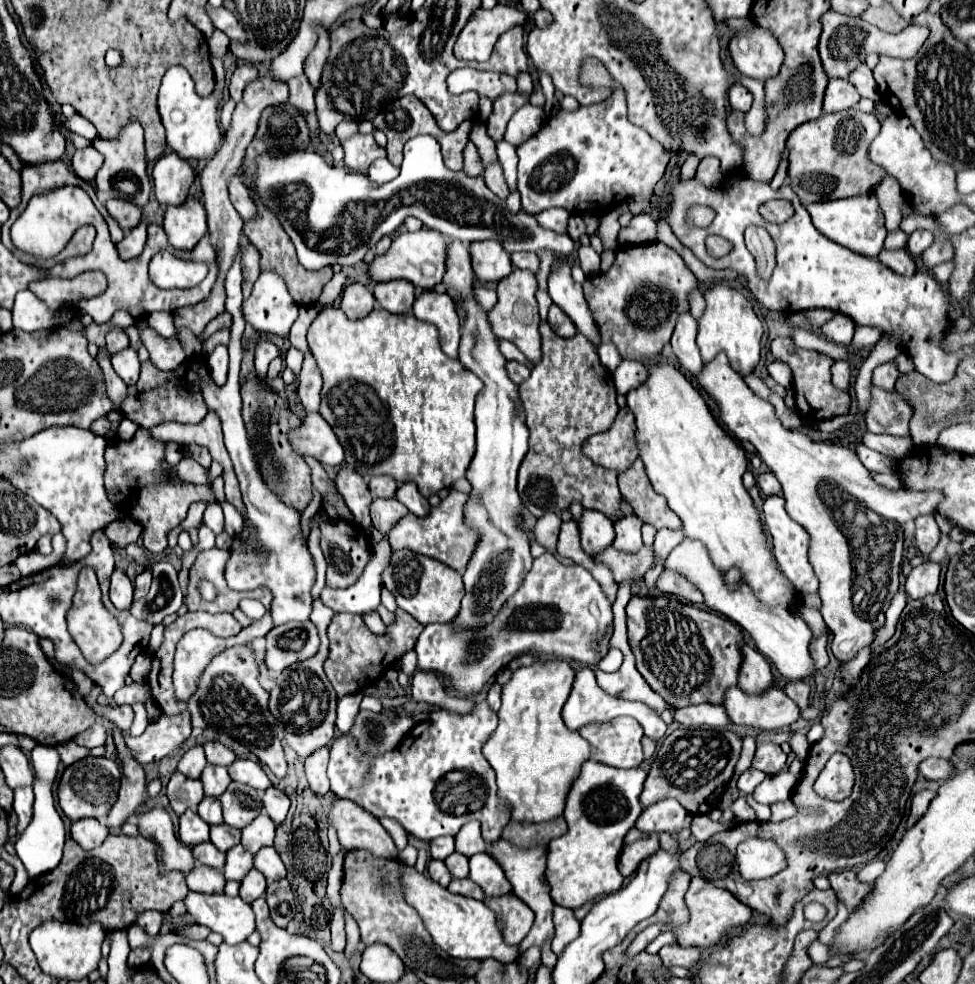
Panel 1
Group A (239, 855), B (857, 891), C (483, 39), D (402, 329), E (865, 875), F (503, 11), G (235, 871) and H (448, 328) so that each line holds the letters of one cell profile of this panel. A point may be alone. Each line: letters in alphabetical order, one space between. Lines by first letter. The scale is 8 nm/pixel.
A G
B
C F
D
E
H

